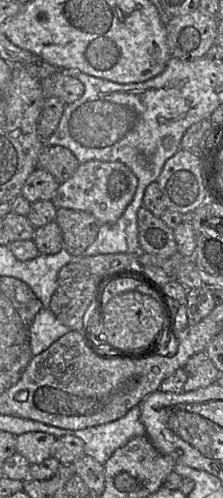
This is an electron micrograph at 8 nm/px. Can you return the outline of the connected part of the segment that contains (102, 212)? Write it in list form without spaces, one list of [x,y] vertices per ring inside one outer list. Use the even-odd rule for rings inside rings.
[[[89,160],[81,163],[74,174],[59,184],[51,200],[57,208],[68,208],[92,214],[101,224],[119,219],[136,191],[138,179],[132,170],[118,161]]]

